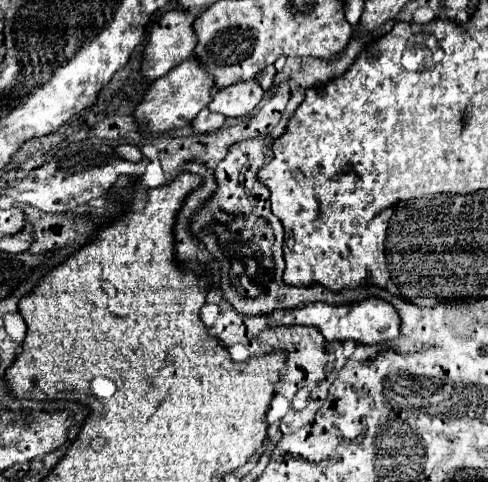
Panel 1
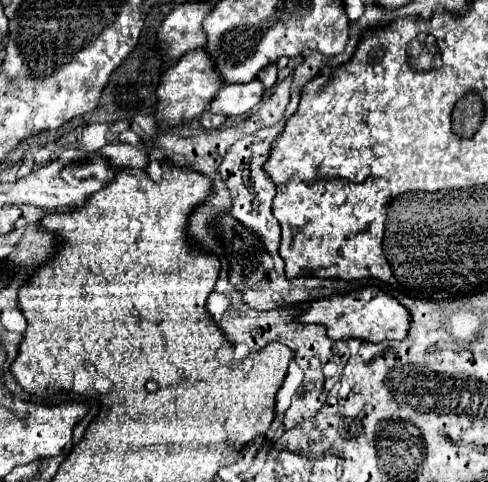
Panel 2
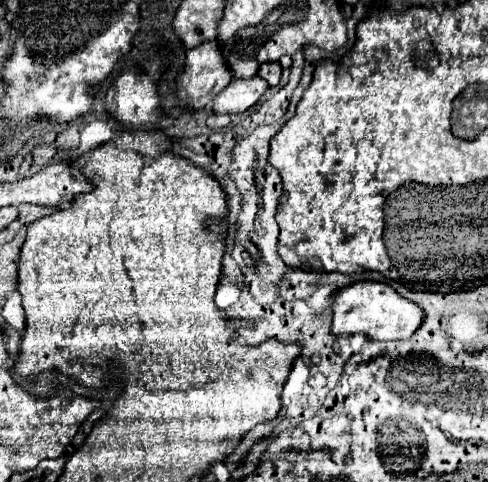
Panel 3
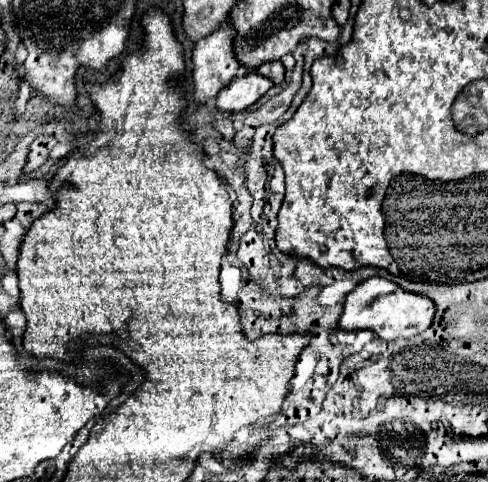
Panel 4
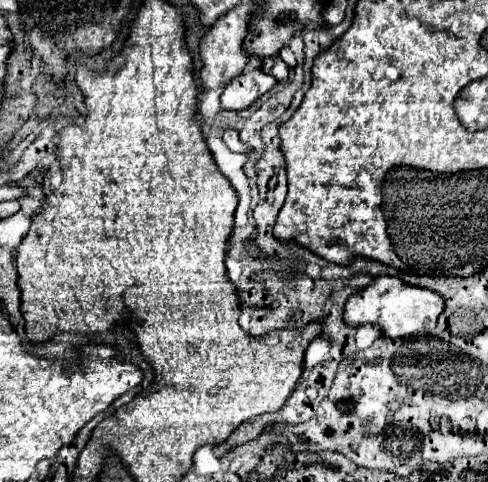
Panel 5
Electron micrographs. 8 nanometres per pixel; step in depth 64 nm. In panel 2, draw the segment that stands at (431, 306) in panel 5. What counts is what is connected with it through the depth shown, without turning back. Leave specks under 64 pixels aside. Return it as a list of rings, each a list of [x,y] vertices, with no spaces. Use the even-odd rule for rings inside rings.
[[[362,288],[352,292],[336,292],[326,300],[312,300],[306,310],[296,316],[298,322],[322,324],[326,326],[326,336],[330,340],[348,340],[358,338],[364,342],[384,342],[384,340],[404,340],[410,326],[408,310],[398,304],[386,290],[380,288]]]

